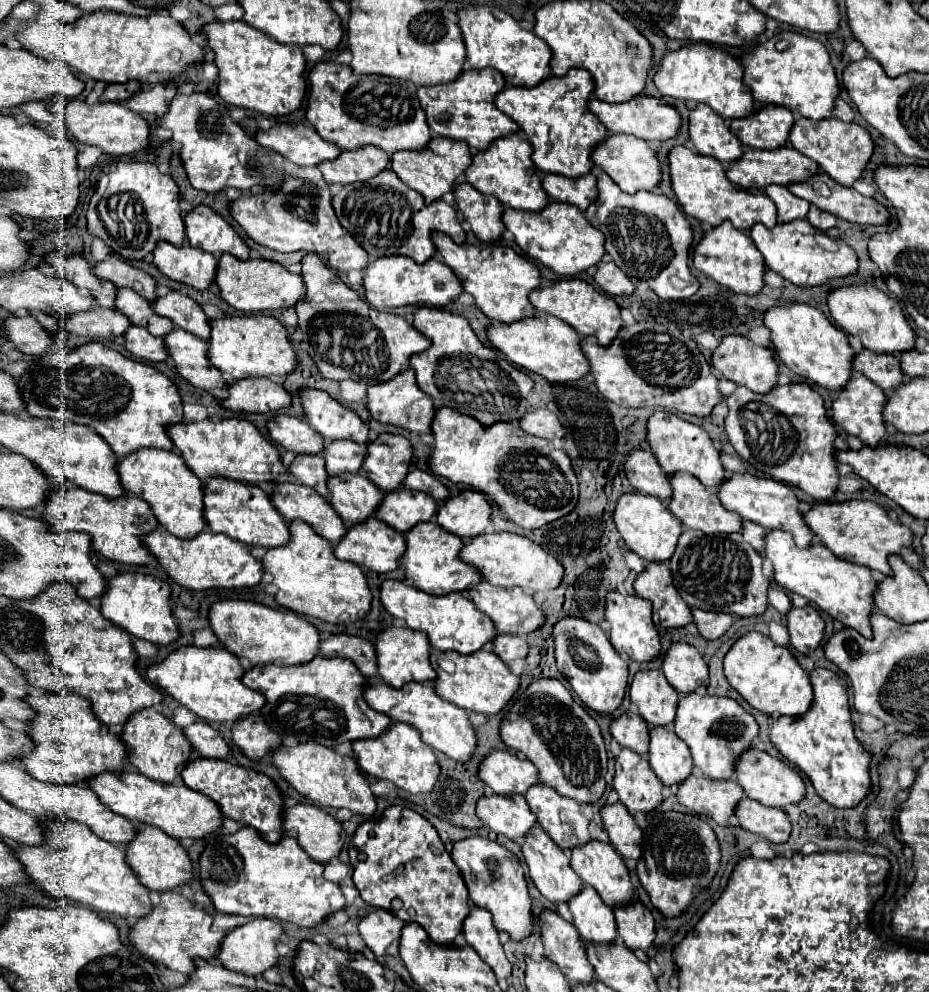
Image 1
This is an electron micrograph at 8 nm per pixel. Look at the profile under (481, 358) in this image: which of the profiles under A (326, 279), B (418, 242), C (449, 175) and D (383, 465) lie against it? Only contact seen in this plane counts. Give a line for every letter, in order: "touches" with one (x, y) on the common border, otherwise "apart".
A: touches (422, 350)
B: apart
C: apart
D: apart

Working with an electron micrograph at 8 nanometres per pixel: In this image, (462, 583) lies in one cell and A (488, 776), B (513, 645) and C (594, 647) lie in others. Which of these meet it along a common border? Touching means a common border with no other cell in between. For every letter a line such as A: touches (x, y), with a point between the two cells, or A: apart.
A: apart
B: apart
C: apart

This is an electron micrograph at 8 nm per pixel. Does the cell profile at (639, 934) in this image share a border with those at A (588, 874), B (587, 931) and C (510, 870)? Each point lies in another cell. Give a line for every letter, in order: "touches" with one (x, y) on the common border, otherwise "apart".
A: touches (624, 904)
B: touches (615, 923)
C: apart

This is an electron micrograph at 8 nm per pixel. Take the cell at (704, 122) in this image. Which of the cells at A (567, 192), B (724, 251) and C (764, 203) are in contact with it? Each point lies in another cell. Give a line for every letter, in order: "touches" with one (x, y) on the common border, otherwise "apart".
A: apart
B: apart
C: touches (706, 155)

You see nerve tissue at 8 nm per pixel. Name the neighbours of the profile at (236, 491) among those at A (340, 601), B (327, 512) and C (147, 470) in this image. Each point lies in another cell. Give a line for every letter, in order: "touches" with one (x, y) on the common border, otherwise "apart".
A: touches (286, 542)
B: touches (277, 509)
C: touches (203, 504)

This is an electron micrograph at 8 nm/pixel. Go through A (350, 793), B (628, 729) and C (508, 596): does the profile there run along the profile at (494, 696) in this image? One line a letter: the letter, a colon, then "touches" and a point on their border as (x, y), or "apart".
A: apart
B: apart
C: apart

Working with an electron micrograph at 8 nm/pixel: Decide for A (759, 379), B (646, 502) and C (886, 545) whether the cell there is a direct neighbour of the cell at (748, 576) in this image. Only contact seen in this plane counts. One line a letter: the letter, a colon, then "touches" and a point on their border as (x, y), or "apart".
A: apart
B: touches (676, 545)
C: apart

